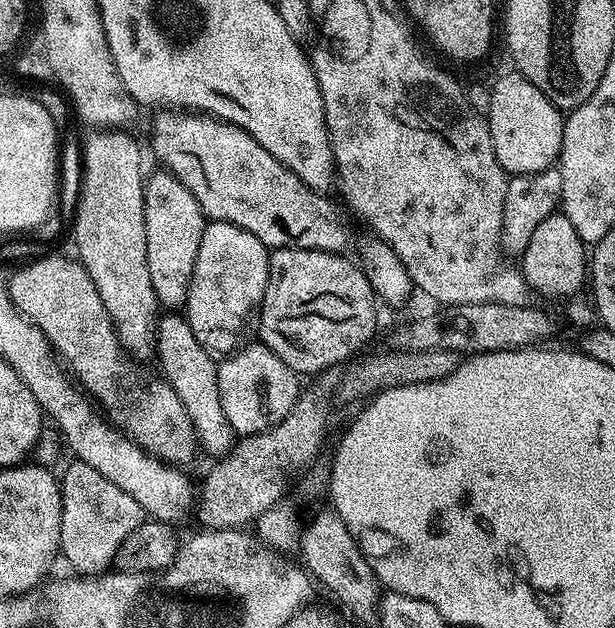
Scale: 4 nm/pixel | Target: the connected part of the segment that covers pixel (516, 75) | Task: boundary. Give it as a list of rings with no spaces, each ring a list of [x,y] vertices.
[[[511,71],[505,76],[498,77],[496,85],[491,85],[492,97],[486,119],[490,138],[494,142],[494,154],[505,173],[525,176],[531,172],[541,172],[553,167],[559,161],[565,117],[562,115],[561,109],[554,107],[550,98],[546,98],[546,94],[542,94],[542,90],[538,90],[538,86],[534,86],[526,77],[520,75],[519,71]]]

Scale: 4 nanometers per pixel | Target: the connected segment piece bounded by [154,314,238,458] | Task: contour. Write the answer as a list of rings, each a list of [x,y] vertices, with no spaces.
[[[164,314],[156,325],[155,359],[160,359],[163,379],[178,394],[182,406],[186,406],[186,414],[190,414],[190,422],[196,431],[196,438],[201,449],[204,448],[219,458],[232,450],[238,437],[230,426],[226,414],[222,411],[222,398],[218,398],[218,364],[213,356],[206,354],[194,338],[194,330],[190,330],[187,319],[180,314]]]

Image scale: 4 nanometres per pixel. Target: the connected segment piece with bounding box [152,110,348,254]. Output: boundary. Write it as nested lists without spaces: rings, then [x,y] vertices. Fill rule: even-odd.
[[[160,110],[152,128],[152,152],[163,167],[198,198],[209,221],[230,222],[258,238],[265,248],[309,248],[343,253],[348,232],[327,195],[307,188],[246,130],[207,114]]]

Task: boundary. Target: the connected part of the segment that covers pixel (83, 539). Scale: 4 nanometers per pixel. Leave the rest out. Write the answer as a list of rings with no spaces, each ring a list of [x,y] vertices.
[[[73,459],[71,463],[63,469],[65,472],[64,476],[62,472],[60,486],[59,555],[72,563],[76,571],[73,573],[91,578],[107,573],[113,567],[122,542],[126,542],[126,538],[141,524],[146,514],[138,502],[126,494],[126,490],[114,486],[110,478],[98,474],[94,466],[86,466],[86,462],[78,459]]]

